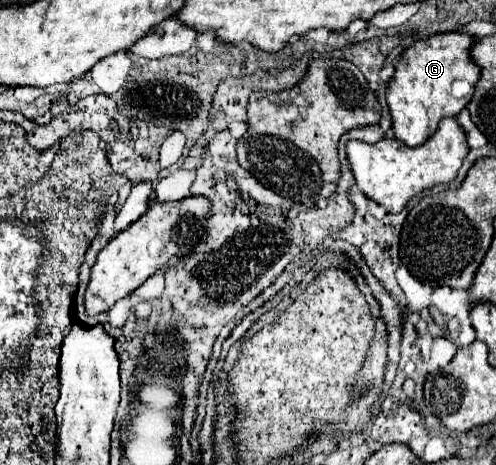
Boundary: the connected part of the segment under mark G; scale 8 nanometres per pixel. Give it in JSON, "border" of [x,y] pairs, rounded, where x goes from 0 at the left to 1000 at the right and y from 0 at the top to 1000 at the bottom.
{"border":[[[885,71],[845,84],[813,114],[792,170],[780,178],[788,273],[808,308],[825,316],[857,308],[893,252],[917,252],[950,217],[966,170],[966,144],[946,118],[954,88],[954,80],[929,71]]]}

